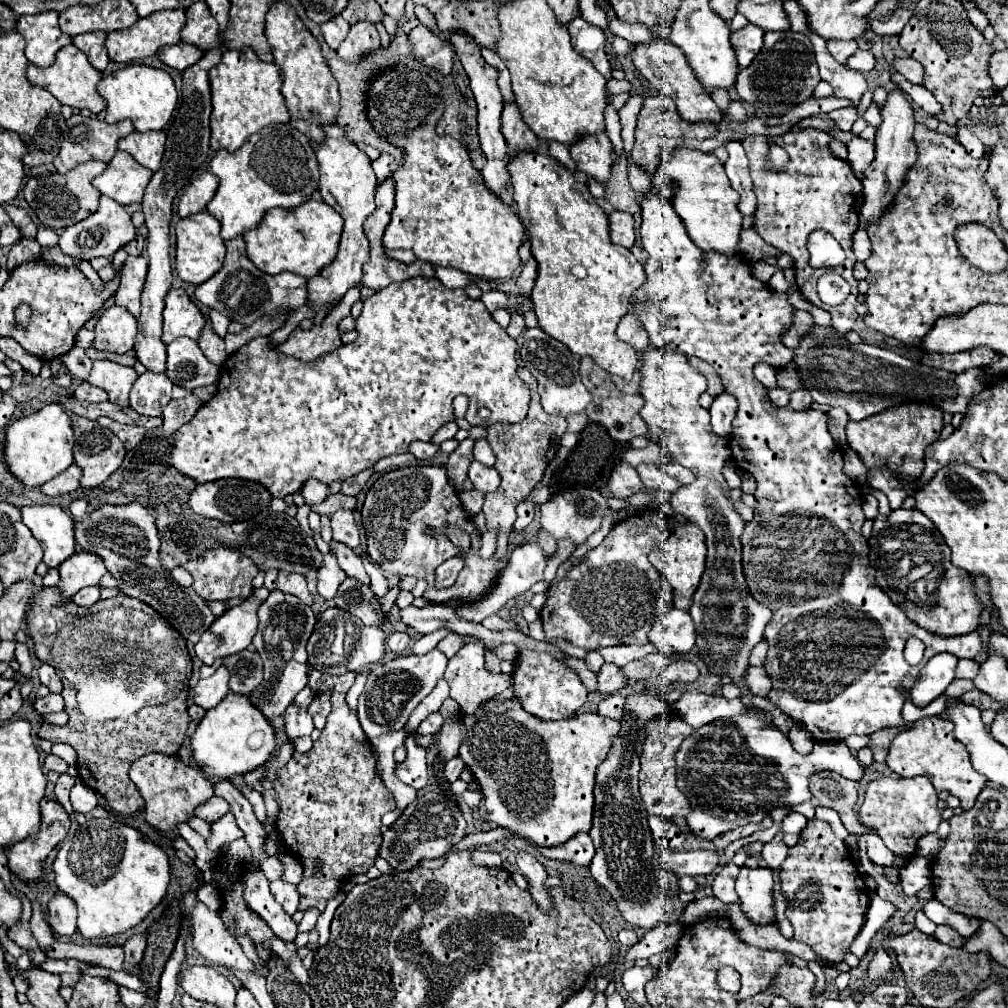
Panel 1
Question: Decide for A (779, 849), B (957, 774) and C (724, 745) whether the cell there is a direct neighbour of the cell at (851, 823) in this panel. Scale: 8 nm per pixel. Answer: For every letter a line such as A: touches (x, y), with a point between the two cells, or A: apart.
A: apart
B: apart
C: touches (832, 772)

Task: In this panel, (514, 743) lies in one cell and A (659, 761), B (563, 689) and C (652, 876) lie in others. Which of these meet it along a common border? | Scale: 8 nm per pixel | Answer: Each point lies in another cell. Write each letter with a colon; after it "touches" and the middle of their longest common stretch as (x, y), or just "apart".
A: apart
B: touches (537, 716)
C: touches (595, 773)

